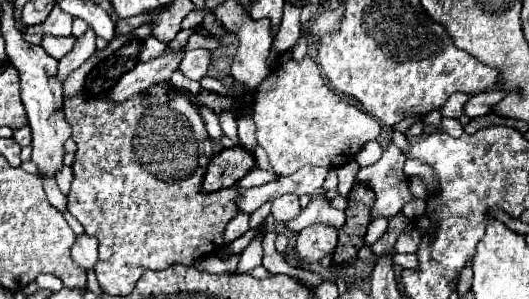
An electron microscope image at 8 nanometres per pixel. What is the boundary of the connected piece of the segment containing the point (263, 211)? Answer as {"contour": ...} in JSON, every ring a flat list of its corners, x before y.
{"contour":[[267,202,261,208,250,214,249,229,254,229,271,213,271,202]]}

